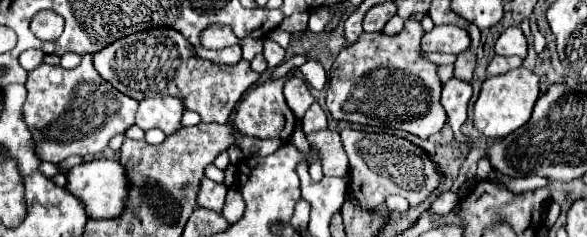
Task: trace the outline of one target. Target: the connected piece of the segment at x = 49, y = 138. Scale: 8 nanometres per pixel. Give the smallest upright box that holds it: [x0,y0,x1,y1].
[22,55,138,163]

